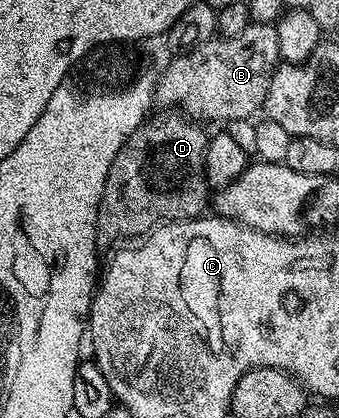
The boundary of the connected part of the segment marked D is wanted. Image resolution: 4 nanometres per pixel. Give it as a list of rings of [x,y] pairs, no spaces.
[[[182,113],[159,114],[163,115],[156,114],[148,118],[128,137],[117,157],[113,157],[113,165],[109,165],[109,177],[105,177],[105,189],[101,193],[95,226],[95,242],[100,248],[107,247],[118,239],[134,240],[148,229],[162,227],[165,223],[198,219],[206,212],[203,211],[206,207],[208,210],[209,188],[205,173],[208,132],[203,132],[196,120],[189,119]]]

